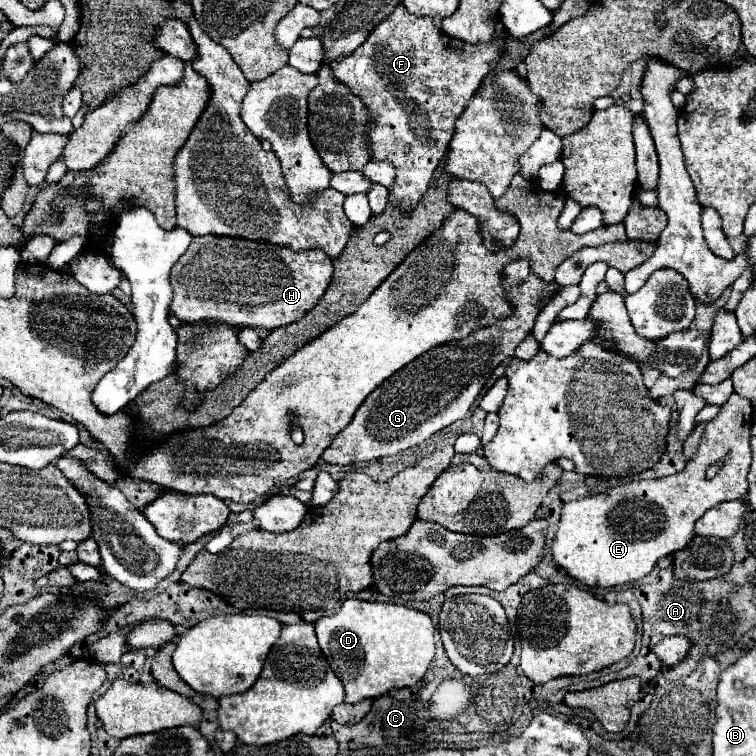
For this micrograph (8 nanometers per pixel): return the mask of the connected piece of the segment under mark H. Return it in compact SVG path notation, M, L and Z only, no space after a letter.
M204 235L194 237L192 245L172 267L172 287L174 299L170 313L180 321L220 321L230 327L254 327L254 329L276 329L288 325L288 321L300 319L310 311L316 301L326 291L332 279L332 259L322 249L308 249L304 253L294 253L278 245L268 245L266 241L250 241L238 237Z

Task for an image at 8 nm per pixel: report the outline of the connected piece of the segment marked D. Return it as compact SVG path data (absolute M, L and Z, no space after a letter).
M346 599L336 615L318 619L314 627L322 653L346 689L346 703L414 687L424 677L436 651L432 619L400 603Z

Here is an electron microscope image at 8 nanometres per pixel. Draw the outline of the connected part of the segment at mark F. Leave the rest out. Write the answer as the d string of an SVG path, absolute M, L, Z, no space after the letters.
M400 3L376 29L368 35L364 45L360 45L352 55L332 61L334 77L348 85L348 89L362 97L374 119L374 131L370 133L372 161L388 159L396 167L396 181L390 187L390 201L398 203L402 209L410 211L426 193L432 173L438 161L446 153L446 145L452 139L454 123L466 109L468 101L474 97L482 77L496 65L500 53L500 43L496 39L480 45L470 45L444 35L430 17L416 17L404 9Z

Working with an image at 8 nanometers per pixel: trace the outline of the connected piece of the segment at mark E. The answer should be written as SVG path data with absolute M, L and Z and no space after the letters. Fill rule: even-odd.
M732 393L730 399L722 405L722 411L716 419L706 425L704 439L700 441L698 453L688 461L686 469L662 477L662 479L644 479L630 481L618 487L612 487L604 493L570 501L562 507L562 517L558 523L556 537L552 541L552 557L554 561L576 581L586 587L616 587L636 579L646 577L658 559L676 553L694 539L694 523L702 517L704 511L716 507L722 501L742 499L748 489L748 469L750 469L750 427L752 427L752 403L738 393ZM722 461L722 467L712 479L706 479L706 471L710 465Z

